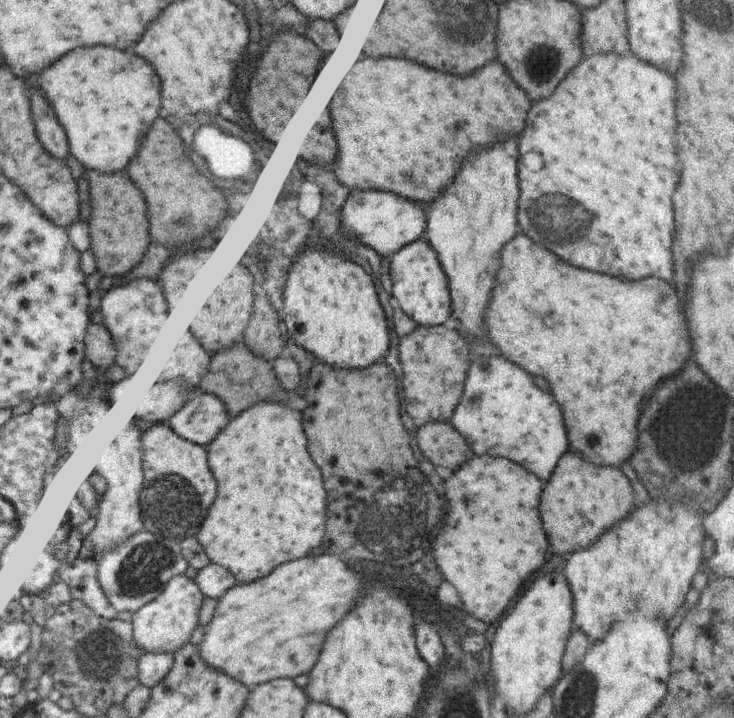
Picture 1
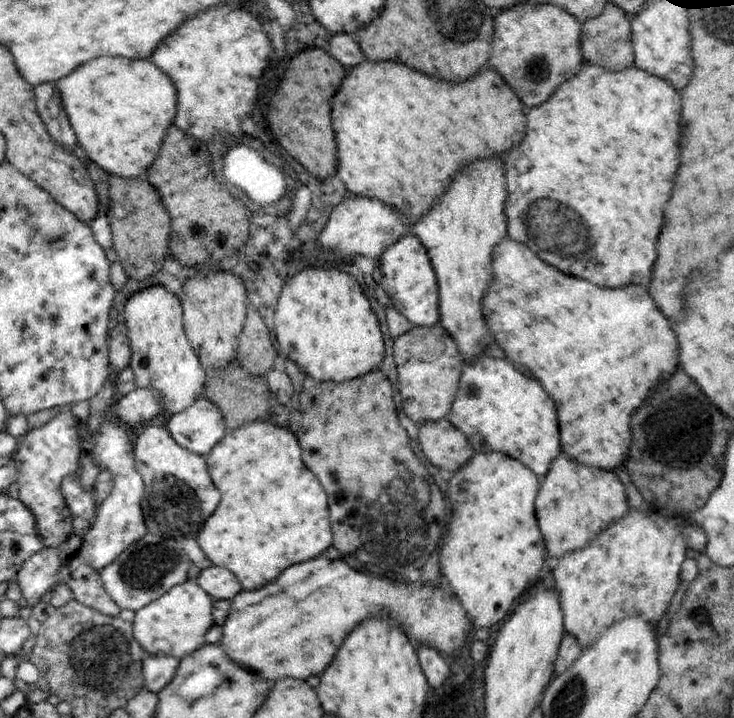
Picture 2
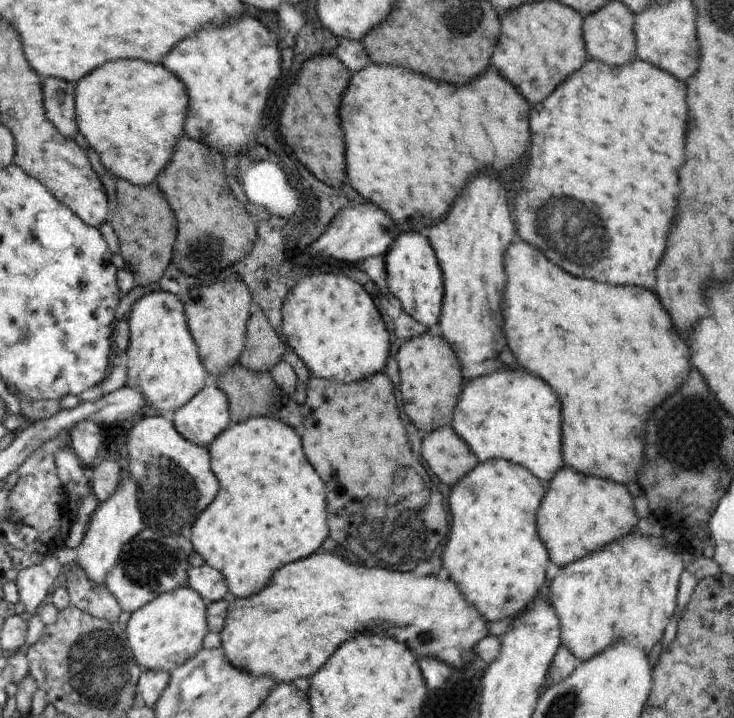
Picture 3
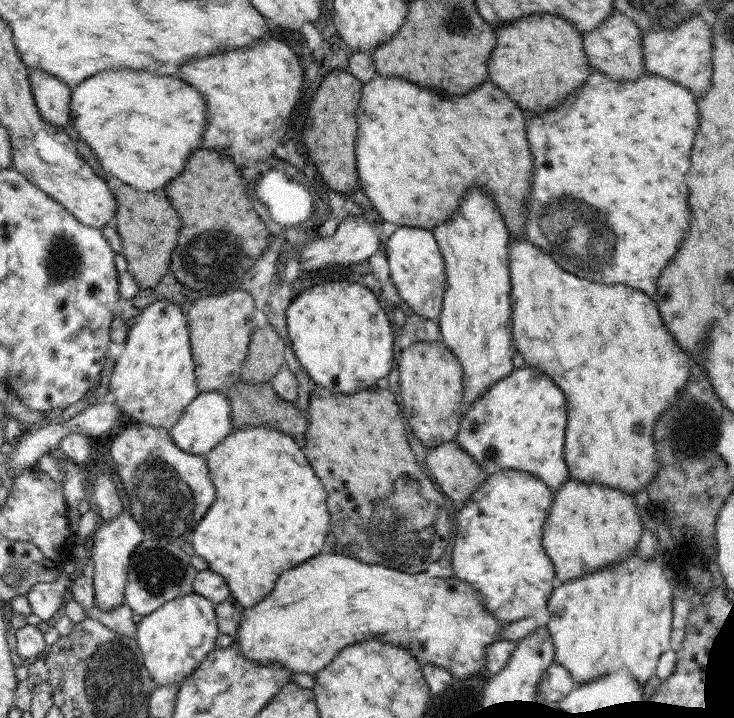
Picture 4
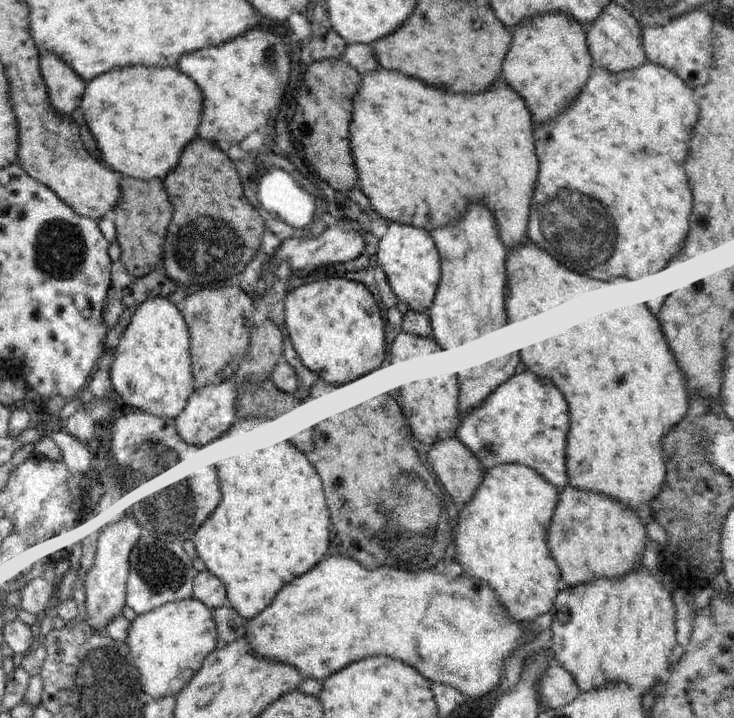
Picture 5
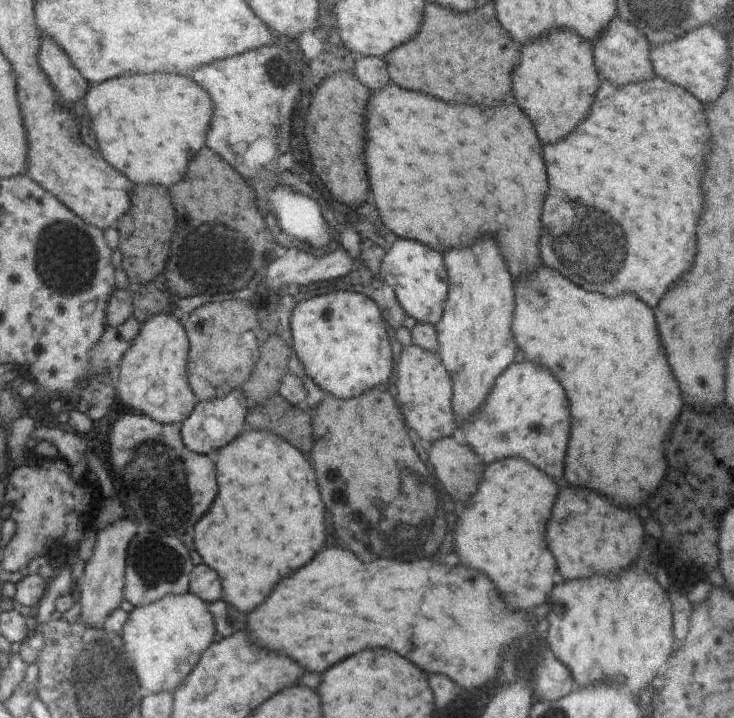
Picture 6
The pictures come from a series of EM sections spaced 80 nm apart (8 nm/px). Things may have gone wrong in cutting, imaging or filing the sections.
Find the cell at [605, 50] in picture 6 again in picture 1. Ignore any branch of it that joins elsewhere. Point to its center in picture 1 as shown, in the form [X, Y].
[606, 29]

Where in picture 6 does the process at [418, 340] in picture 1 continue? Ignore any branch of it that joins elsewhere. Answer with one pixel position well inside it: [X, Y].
[424, 388]

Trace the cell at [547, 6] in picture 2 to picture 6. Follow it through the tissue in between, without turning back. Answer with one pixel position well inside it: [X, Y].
[557, 77]

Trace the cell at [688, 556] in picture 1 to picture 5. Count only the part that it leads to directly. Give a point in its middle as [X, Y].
[612, 632]

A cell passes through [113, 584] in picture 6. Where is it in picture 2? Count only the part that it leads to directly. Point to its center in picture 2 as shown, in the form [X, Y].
[120, 523]

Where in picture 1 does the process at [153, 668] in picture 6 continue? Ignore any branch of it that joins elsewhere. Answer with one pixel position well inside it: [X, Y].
[164, 626]

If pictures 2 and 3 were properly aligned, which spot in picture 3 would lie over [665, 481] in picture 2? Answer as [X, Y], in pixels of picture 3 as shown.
[672, 484]

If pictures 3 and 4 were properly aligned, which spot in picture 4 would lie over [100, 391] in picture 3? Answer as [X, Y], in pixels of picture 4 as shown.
[93, 401]

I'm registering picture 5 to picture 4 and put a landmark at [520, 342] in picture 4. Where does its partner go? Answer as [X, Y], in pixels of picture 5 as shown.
[522, 354]

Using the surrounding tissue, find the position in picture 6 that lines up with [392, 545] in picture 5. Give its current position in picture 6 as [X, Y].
[388, 538]

